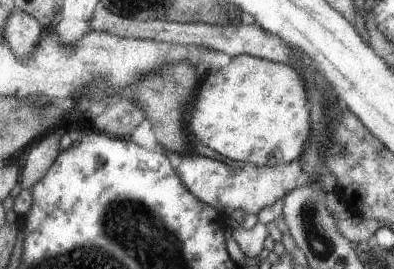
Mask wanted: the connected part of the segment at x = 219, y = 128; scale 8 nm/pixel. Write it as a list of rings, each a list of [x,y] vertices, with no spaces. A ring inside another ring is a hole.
[[[247,55],[232,57],[230,64],[214,74],[206,75],[198,95],[190,103],[185,118],[188,136],[194,143],[211,148],[218,154],[237,161],[258,166],[274,167],[299,159],[308,145],[312,129],[312,113],[308,108],[307,90],[294,68]]]

